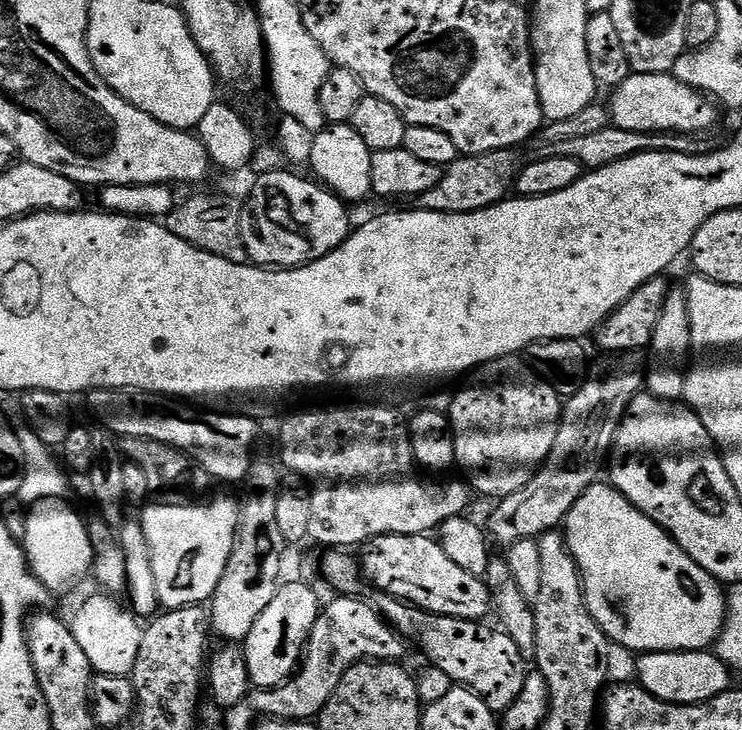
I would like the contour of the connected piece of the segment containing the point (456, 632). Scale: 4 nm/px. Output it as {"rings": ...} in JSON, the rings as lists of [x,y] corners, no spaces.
{"rings":[[[381,595],[379,597],[378,611],[401,636],[412,640],[424,651],[424,656],[431,667],[450,674],[453,685],[471,688],[490,706],[490,710],[497,714],[504,713],[514,703],[514,698],[522,694],[522,688],[526,686],[526,678],[530,671],[529,661],[525,660],[522,650],[514,646],[514,638],[510,638],[499,627],[487,628],[487,623],[475,620],[459,620],[449,616],[435,616],[433,612],[426,612],[423,608],[415,607],[405,601],[395,599],[391,596]]]}

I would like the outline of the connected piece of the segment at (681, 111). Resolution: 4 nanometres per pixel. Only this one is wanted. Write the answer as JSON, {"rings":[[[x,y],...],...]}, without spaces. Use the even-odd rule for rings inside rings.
{"rings":[[[638,72],[628,76],[626,82],[622,82],[619,88],[611,93],[611,96],[612,124],[622,130],[649,134],[661,132],[704,134],[707,128],[712,128],[716,124],[717,105],[703,92],[678,82],[676,76],[666,72],[658,74]]]}

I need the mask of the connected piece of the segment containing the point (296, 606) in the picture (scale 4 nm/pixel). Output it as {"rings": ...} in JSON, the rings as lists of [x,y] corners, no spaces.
{"rings":[[[295,582],[295,584],[285,583],[281,587],[274,602],[266,606],[262,618],[254,622],[254,630],[250,630],[248,639],[242,645],[253,689],[277,688],[278,685],[292,679],[301,663],[304,650],[308,647],[314,622],[319,618],[321,611],[321,606],[310,586]]]}

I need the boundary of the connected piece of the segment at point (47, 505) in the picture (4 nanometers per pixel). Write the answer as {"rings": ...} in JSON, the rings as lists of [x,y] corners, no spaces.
{"rings":[[[63,499],[39,500],[27,509],[26,538],[22,547],[28,556],[32,573],[46,586],[49,594],[72,592],[84,579],[89,579],[92,560],[95,558],[92,543],[89,542],[88,527],[79,514],[64,504]]]}

